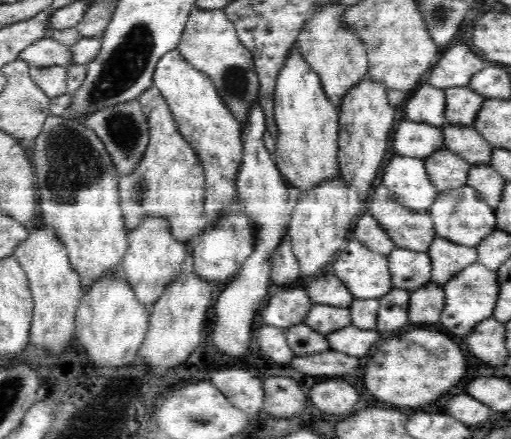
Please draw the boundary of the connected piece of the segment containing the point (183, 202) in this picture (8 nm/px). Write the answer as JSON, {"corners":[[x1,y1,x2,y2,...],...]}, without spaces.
{"corners":[[157,87,147,89,138,98,141,102,142,110,149,122,150,138,146,145,145,153,142,154,141,161,130,171,129,174,121,175,118,181,120,194,120,208,122,216,125,217,125,229,135,231,144,220,159,219,165,220,170,225,170,234,182,244,187,244,192,237,201,236,208,226,205,215,205,195,206,195,206,173,202,163,198,160,197,154,190,147,189,142,179,132,177,123,169,109,168,102]]}

